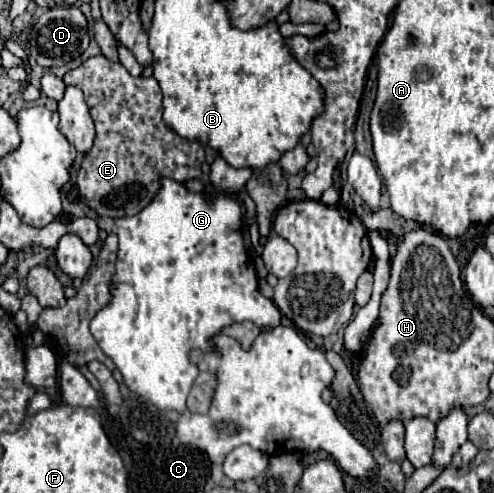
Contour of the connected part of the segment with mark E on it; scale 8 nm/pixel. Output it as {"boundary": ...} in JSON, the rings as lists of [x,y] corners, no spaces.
{"boundary":[[[103,55],[89,57],[81,63],[81,67],[69,71],[63,81],[67,85],[75,85],[83,91],[87,105],[91,107],[91,117],[95,121],[97,137],[93,141],[91,151],[85,153],[83,163],[77,173],[77,189],[81,201],[97,211],[101,217],[121,217],[139,213],[157,193],[159,177],[171,177],[175,181],[197,179],[201,177],[201,165],[205,161],[205,153],[199,141],[179,137],[171,127],[163,123],[163,93],[155,77],[131,77],[121,63],[109,61]]]}

